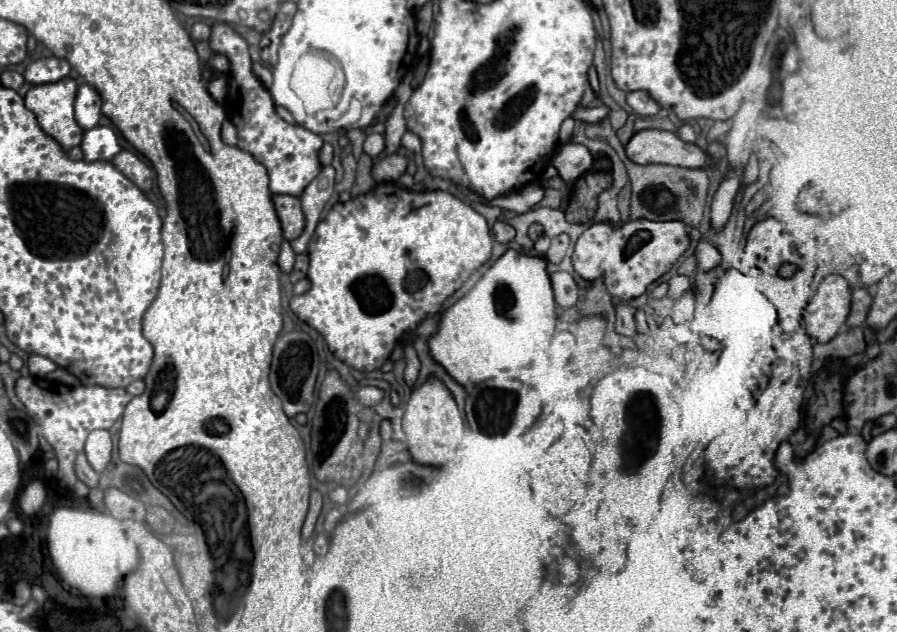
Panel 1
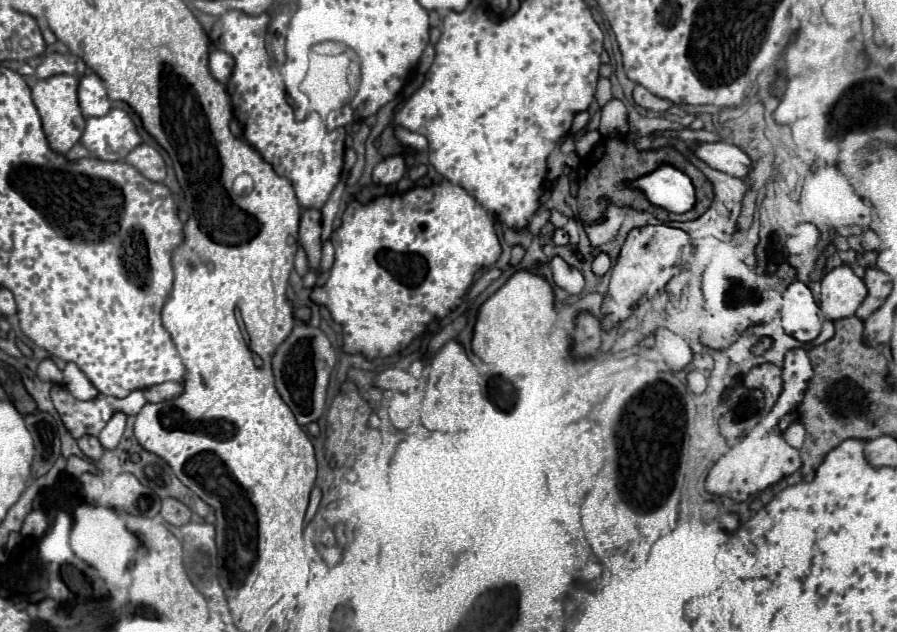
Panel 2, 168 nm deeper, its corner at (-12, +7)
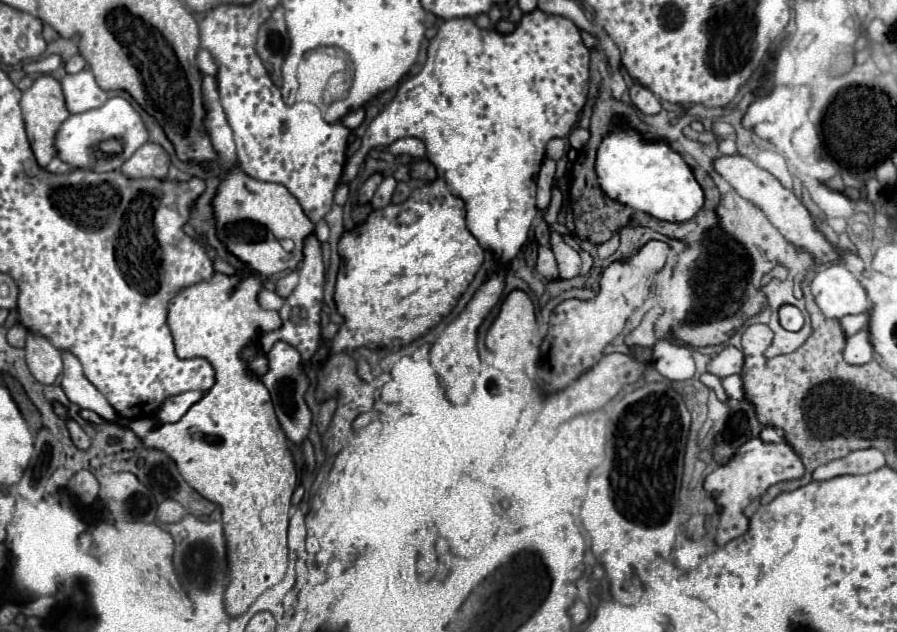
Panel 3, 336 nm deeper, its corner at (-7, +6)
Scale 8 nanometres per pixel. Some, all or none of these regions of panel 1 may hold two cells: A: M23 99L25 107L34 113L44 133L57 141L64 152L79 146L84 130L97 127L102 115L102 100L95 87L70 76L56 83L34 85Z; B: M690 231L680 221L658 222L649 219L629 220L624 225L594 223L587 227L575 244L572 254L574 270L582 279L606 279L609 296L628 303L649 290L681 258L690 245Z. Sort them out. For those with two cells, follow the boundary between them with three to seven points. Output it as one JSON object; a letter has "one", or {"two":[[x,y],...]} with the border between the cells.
{"A":{"two":[[80,81],[73,101],[73,117],[83,130]]},"B":"one"}

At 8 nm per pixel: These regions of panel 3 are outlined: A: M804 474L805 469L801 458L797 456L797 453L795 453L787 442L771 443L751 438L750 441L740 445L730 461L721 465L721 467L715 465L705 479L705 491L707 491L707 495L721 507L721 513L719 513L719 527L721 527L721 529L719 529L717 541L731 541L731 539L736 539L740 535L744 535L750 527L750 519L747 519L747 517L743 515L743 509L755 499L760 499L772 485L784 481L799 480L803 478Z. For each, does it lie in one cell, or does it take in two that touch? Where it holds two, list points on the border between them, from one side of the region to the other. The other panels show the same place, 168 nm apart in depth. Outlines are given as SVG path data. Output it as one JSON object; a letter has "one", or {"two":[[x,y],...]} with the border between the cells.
{"A":"one"}

